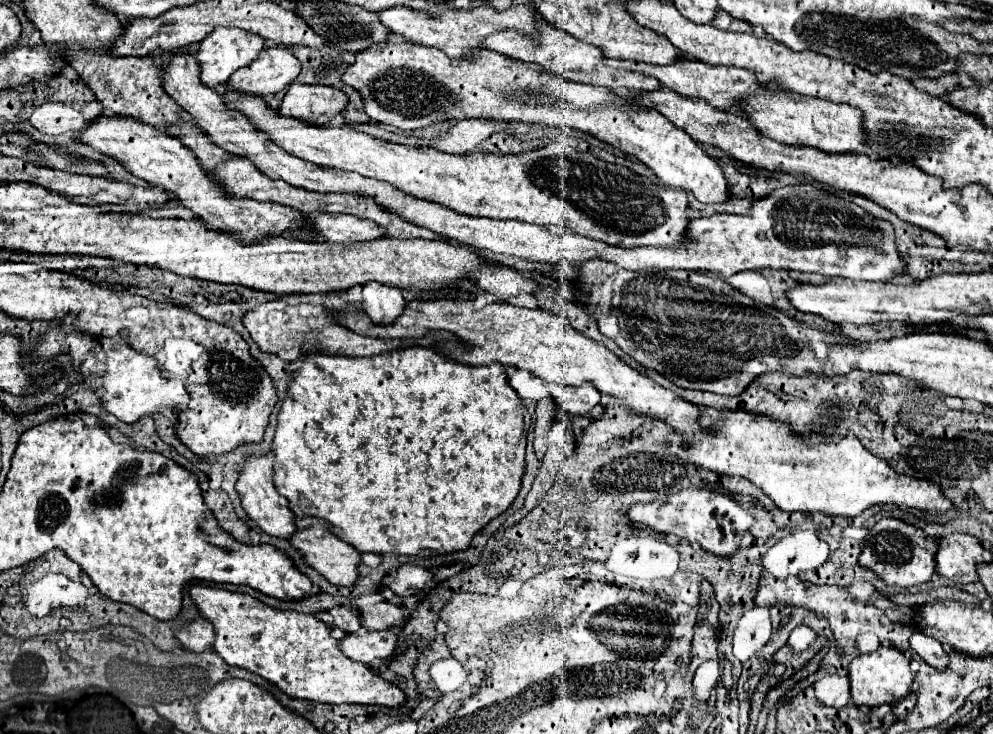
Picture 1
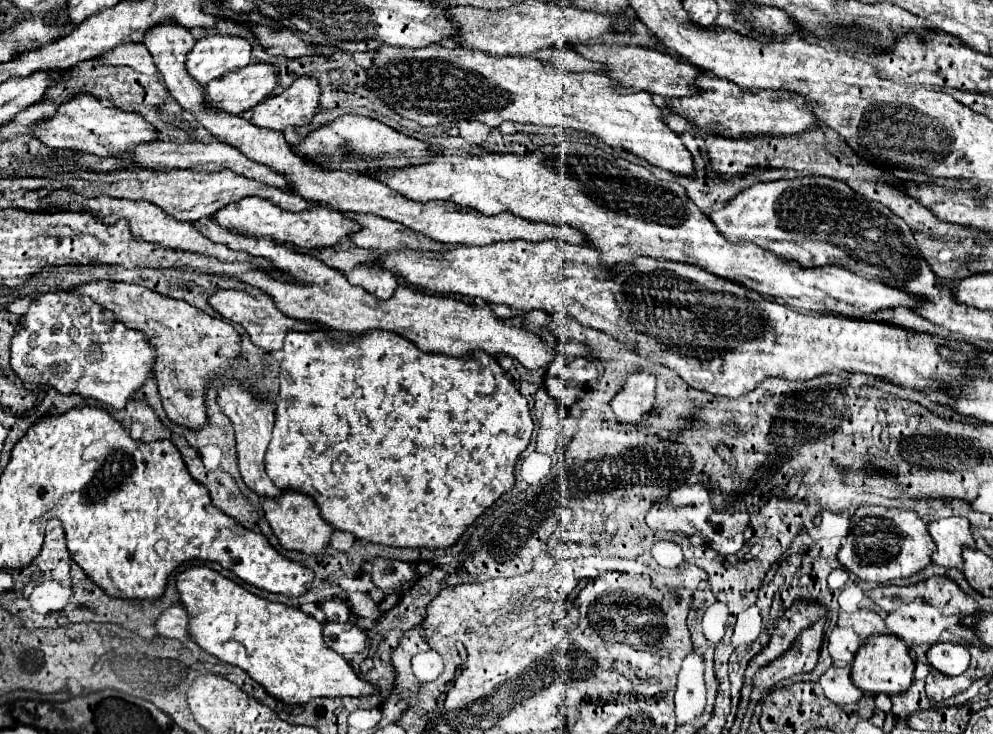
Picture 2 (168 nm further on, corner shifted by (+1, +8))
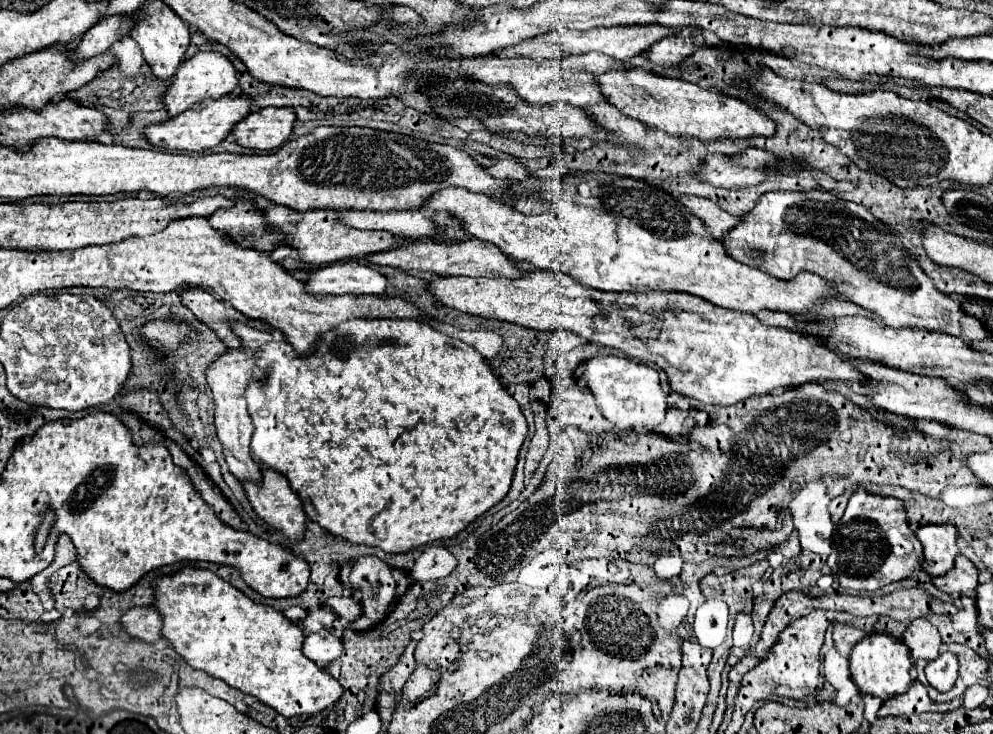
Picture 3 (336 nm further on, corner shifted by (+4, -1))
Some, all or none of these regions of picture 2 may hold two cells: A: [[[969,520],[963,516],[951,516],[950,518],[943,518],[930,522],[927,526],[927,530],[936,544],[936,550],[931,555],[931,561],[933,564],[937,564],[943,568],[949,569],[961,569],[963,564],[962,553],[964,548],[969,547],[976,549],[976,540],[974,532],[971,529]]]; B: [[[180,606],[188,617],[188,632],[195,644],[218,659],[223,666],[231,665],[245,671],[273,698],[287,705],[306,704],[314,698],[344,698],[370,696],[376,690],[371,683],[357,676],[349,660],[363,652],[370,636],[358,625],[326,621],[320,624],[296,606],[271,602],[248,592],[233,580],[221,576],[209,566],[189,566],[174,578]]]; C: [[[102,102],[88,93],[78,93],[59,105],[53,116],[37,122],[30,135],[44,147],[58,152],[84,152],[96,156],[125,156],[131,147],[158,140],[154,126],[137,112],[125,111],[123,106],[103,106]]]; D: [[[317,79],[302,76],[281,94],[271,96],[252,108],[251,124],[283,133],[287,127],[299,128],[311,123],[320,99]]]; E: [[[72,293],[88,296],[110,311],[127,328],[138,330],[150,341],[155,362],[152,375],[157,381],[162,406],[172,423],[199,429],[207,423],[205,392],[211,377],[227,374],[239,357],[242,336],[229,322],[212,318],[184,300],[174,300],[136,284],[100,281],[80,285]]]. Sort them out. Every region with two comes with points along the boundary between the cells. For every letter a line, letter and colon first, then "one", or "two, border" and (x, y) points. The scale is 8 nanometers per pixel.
A: one
B: two, border (322, 624), (324, 643), (348, 660)
C: one
D: one
E: one

